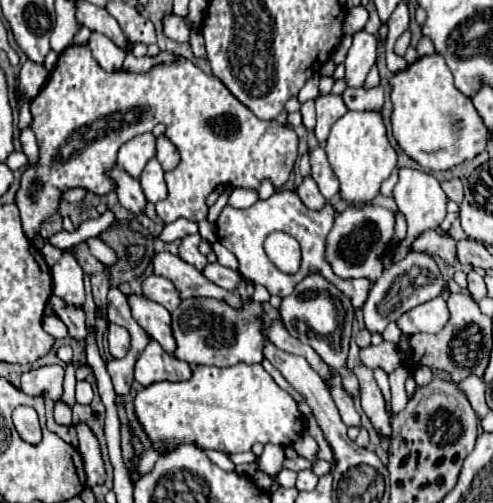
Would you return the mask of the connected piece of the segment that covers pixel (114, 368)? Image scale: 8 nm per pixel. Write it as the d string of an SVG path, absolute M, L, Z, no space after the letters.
M142 331L142 345L132 345L124 359L112 359L106 363L108 375L112 377L112 383L114 383L114 391L118 395L128 395L130 385L134 381L134 363L146 345L148 345L148 337Z

